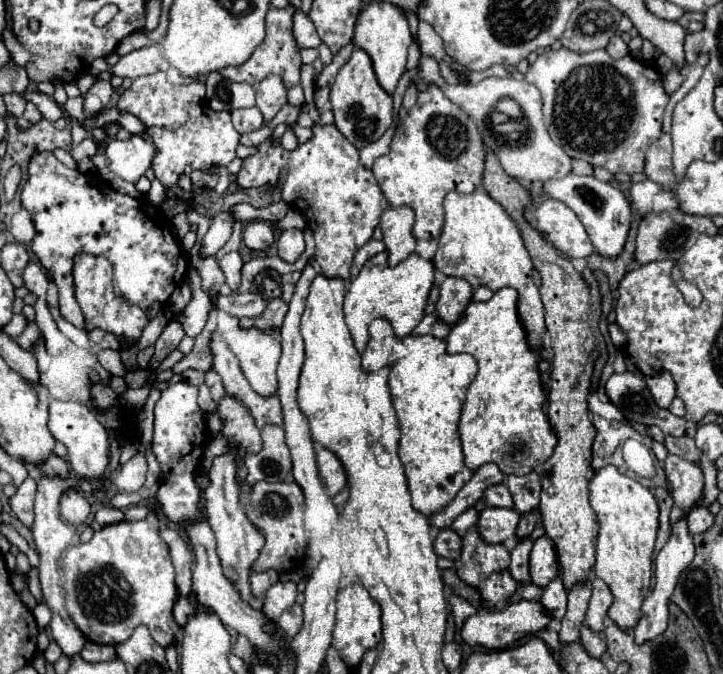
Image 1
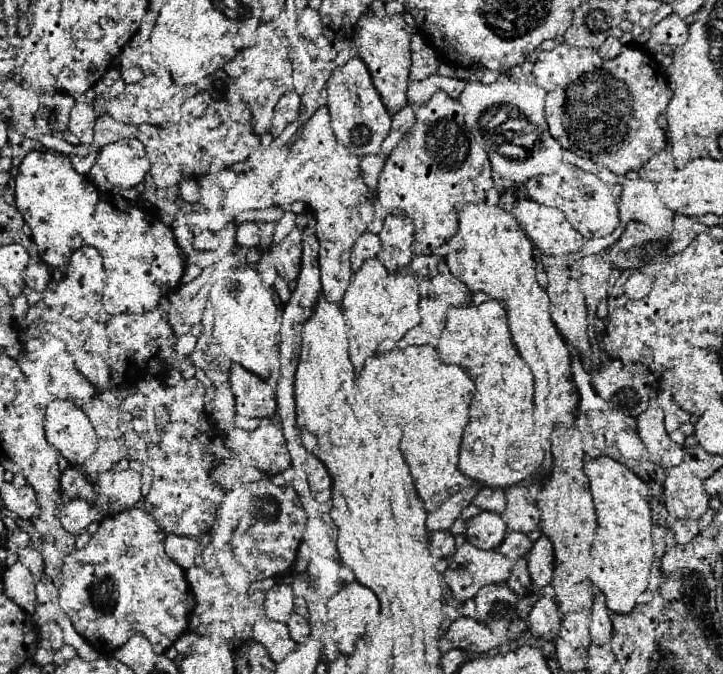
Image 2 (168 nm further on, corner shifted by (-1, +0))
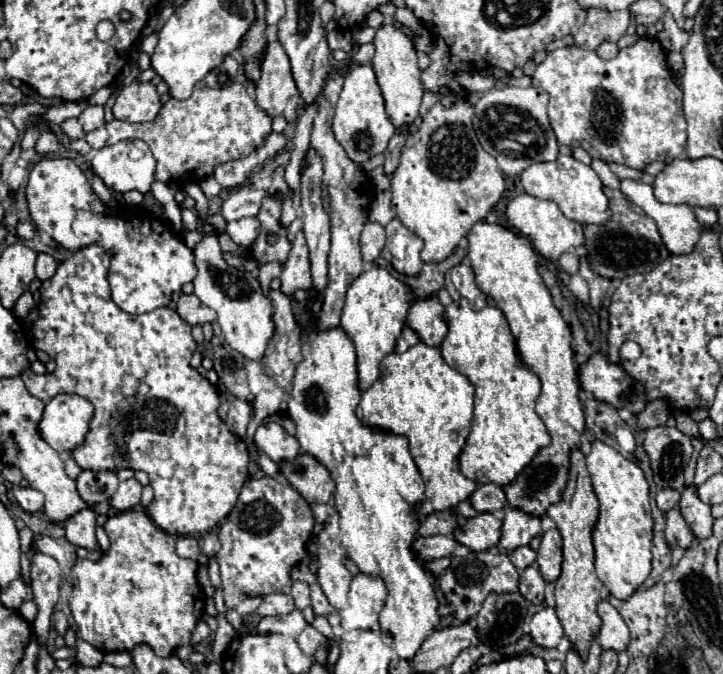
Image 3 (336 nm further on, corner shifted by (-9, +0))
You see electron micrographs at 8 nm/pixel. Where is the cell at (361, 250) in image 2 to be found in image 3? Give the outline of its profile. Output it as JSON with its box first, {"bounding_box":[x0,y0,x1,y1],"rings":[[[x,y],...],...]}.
{"bounding_box":[361,221,385,263],"rings":[[[369,221],[361,233],[361,255],[365,263],[373,263],[379,255],[381,249],[385,247],[385,229],[379,223]]]}

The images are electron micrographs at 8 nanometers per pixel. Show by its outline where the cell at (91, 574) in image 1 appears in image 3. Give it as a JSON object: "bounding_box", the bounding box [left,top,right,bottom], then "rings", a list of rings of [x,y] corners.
{"bounding_box":[69,509,207,657],"rings":[[[129,509],[109,517],[105,531],[111,541],[109,551],[97,561],[77,559],[71,567],[73,591],[69,595],[69,607],[79,629],[79,637],[103,653],[131,651],[135,645],[147,643],[159,657],[173,655],[177,647],[191,641],[195,625],[205,613],[207,597],[197,583],[197,561],[181,559],[175,553],[177,537],[159,529],[143,509]]]}

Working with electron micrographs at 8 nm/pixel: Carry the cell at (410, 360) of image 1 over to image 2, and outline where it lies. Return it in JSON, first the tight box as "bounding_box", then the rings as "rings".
{"bounding_box":[357,345,475,511],"rings":[[[415,345],[405,349],[391,349],[385,353],[373,353],[365,365],[359,369],[357,387],[361,393],[365,393],[369,399],[377,401],[381,409],[403,427],[405,435],[401,441],[401,451],[411,467],[411,473],[417,481],[417,491],[425,501],[427,511],[435,511],[449,495],[461,489],[469,489],[473,485],[471,477],[465,477],[465,473],[459,471],[457,459],[461,451],[461,435],[469,421],[469,409],[471,399],[475,393],[475,381],[471,373],[461,365],[447,365],[441,361],[437,349],[433,345]]]}

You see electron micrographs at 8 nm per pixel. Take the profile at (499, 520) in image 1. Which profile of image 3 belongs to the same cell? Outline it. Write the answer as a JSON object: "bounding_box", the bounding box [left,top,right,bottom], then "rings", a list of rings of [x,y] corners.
{"bounding_box":[453,513,503,551],"rings":[[[477,513],[475,517],[471,517],[463,527],[455,529],[453,537],[473,549],[473,551],[485,551],[489,547],[495,547],[501,539],[501,525],[503,521],[497,519],[491,513]]]}

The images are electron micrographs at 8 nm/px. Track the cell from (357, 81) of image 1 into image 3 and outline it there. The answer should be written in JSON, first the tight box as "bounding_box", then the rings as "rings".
{"bounding_box":[333,65,395,165],"rings":[[[353,65],[345,71],[345,83],[333,119],[333,133],[347,151],[349,159],[359,165],[387,149],[387,143],[395,133],[395,125],[389,121],[389,115],[385,111],[385,99],[381,95],[381,87],[377,85],[377,77],[371,65]]]}

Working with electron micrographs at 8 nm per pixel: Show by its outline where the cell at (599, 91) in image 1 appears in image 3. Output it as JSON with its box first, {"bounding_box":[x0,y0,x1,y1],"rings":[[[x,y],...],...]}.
{"bounding_box":[533,39,687,169],"rings":[[[639,39],[631,47],[621,49],[619,55],[609,61],[601,59],[595,51],[587,51],[577,45],[567,45],[547,53],[547,59],[539,63],[533,73],[533,87],[541,87],[551,95],[549,121],[557,141],[561,145],[581,147],[593,159],[603,159],[607,163],[619,163],[633,169],[645,169],[655,159],[669,157],[669,161],[673,161],[681,157],[687,145],[687,123],[681,111],[683,93],[675,85],[665,57],[665,49],[657,39]]]}

